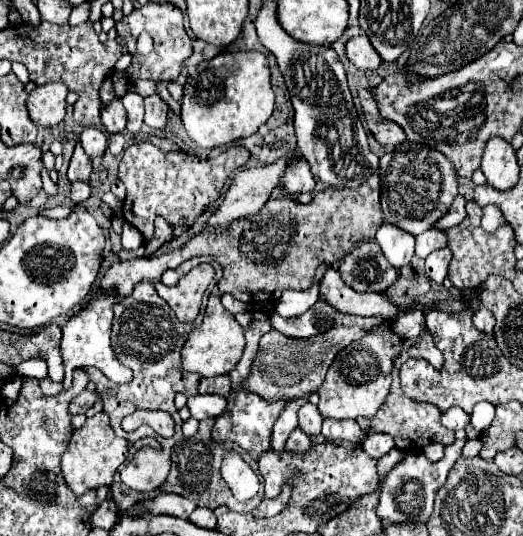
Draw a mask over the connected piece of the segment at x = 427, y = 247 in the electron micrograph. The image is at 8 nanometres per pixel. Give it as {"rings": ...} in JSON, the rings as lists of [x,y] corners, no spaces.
{"rings":[[[427,230],[425,234],[417,236],[417,246],[415,246],[415,254],[419,258],[427,258],[431,252],[435,252],[437,248],[445,248],[447,246],[447,238],[441,230]]]}

